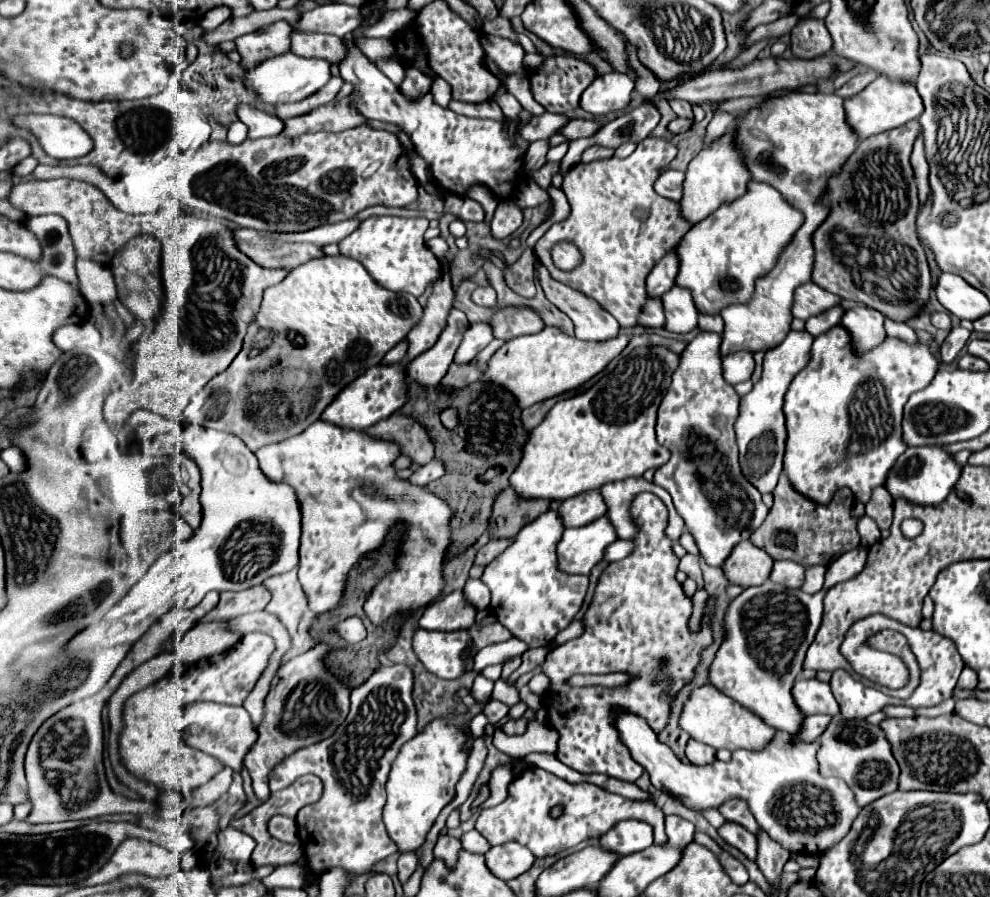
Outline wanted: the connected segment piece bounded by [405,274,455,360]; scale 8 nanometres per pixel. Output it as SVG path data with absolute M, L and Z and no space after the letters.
M443 274L443 280L437 280L433 286L433 294L427 300L423 318L405 336L405 342L409 344L405 360L413 360L415 356L423 354L437 342L439 332L445 328L447 314L453 306L453 296L455 294L451 288L451 280L447 274Z

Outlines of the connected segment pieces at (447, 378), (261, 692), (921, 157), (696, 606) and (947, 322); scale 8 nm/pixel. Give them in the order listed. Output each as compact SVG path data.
M451 364L447 374L441 380L441 386L449 386L449 388L459 390L459 388L465 388L467 384L473 384L475 380L479 380L479 376L481 376L481 370L477 370L471 364L463 364L463 366Z
M265 670L265 672L261 674L261 680L257 680L255 688L249 692L249 696L247 696L245 702L243 702L243 708L251 714L255 728L257 728L257 724L259 724L259 720L261 720L263 700L265 700L265 696L267 696L267 690L269 690L269 684L271 684L273 676L275 676L273 670Z
M919 138L915 142L913 154L911 154L911 164L915 168L915 178L917 178L917 186L919 186L919 200L921 204L925 202L925 198L929 196L929 184L927 184L927 176L929 176L929 166L925 160L925 150L923 150L923 138Z
M697 590L693 594L693 614L691 614L691 620L689 620L689 628L691 630L699 630L699 622L701 622L701 616L703 616L705 602L707 602L707 592L705 590Z
M931 312L931 324L941 330L951 330L951 316L945 312Z

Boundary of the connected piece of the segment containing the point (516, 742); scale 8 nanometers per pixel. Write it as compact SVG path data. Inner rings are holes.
M531 721L527 724L524 734L519 736L507 736L501 728L495 728L493 734L493 744L497 750L505 752L511 758L525 758L531 752L557 752L557 740L559 732L537 721Z

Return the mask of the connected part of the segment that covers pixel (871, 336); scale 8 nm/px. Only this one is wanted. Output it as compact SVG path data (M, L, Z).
M869 306L847 308L841 318L841 324L851 332L857 352L865 352L865 350L873 348L885 336L883 314Z

